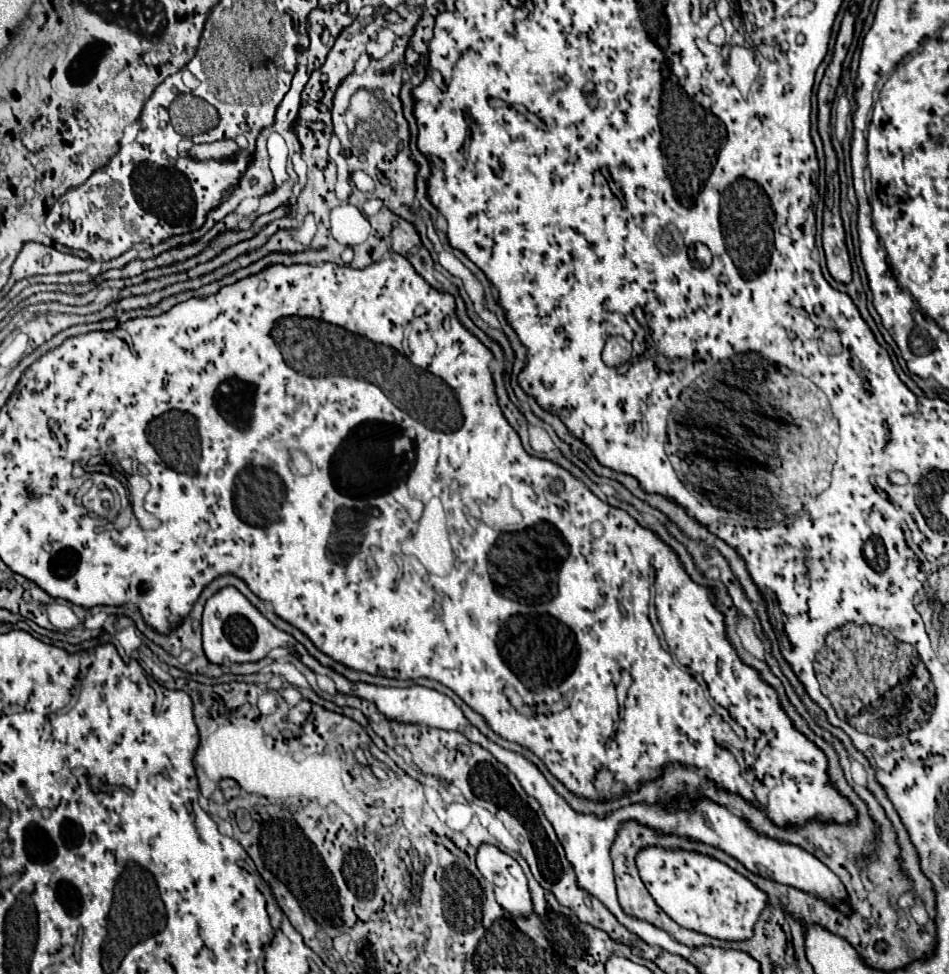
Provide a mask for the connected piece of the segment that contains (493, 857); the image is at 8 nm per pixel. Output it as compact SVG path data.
M481 843L477 849L477 867L481 875L493 885L499 905L513 915L531 913L531 897L527 879L519 863L491 843Z

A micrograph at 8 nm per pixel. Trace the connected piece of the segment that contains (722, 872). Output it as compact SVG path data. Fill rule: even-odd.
M643 847L639 849L637 869L655 903L681 927L695 929L715 939L743 941L753 935L759 913L769 905L767 893L761 891L741 873L723 861L697 851Z

